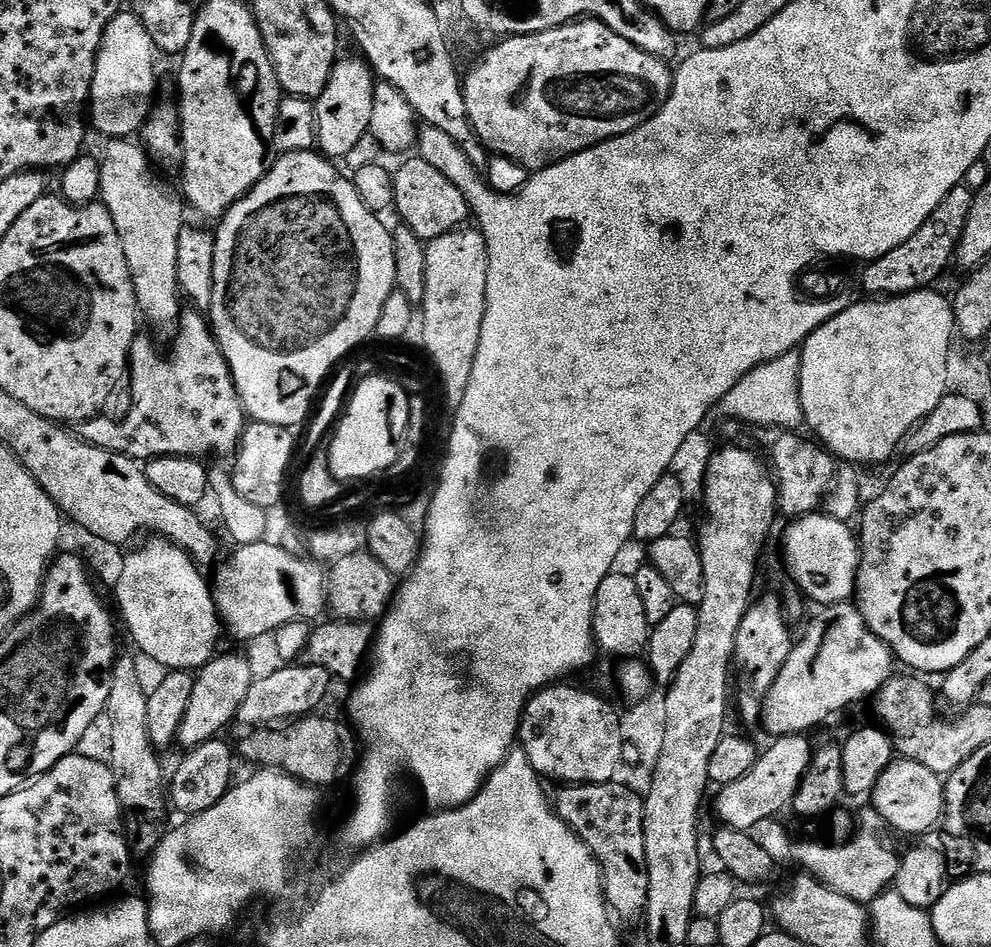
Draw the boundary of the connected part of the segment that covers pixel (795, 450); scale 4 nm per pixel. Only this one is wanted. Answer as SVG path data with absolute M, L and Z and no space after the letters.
M777 431L768 444L767 463L776 482L776 503L788 518L811 516L823 505L838 471L831 452L811 439L803 440L795 431Z

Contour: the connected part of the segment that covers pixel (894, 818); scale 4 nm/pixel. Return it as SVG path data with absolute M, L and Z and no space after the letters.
M893 759L890 766L878 778L870 794L871 807L884 820L885 825L896 832L905 832L908 836L920 836L941 823L944 814L945 781L934 770L926 770L913 760Z

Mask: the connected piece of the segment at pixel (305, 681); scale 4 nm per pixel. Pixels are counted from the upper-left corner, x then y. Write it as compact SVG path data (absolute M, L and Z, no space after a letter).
M286 664L280 666L280 669L260 678L253 679L249 693L246 694L246 699L239 707L237 714L237 723L242 724L246 730L255 730L259 727L275 725L274 722L290 718L294 720L302 718L306 715L311 715L324 700L332 683L332 677L325 667L314 666L313 664Z

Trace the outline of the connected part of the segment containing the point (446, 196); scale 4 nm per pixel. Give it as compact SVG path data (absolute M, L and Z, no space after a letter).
M413 158L394 172L394 212L401 216L403 227L409 228L418 239L425 242L438 238L442 234L457 231L470 220L470 209L462 190L445 178L430 162Z

